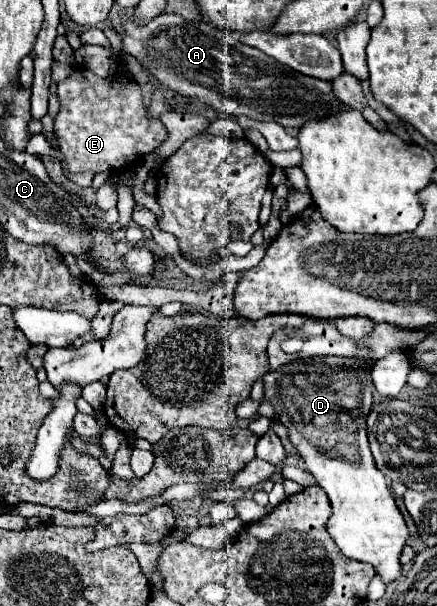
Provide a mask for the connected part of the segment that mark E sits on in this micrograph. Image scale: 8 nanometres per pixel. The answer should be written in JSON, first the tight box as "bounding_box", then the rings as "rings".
{"bounding_box":[54,67,168,173],"rings":[[[74,67],[74,71],[58,83],[58,99],[60,99],[60,111],[54,119],[54,133],[58,141],[58,149],[62,151],[62,169],[70,173],[104,173],[104,171],[116,171],[122,169],[134,161],[142,161],[138,155],[152,153],[168,135],[166,127],[160,119],[146,115],[146,105],[142,101],[140,85],[134,81],[122,81],[120,77],[98,77],[90,69]]]}

